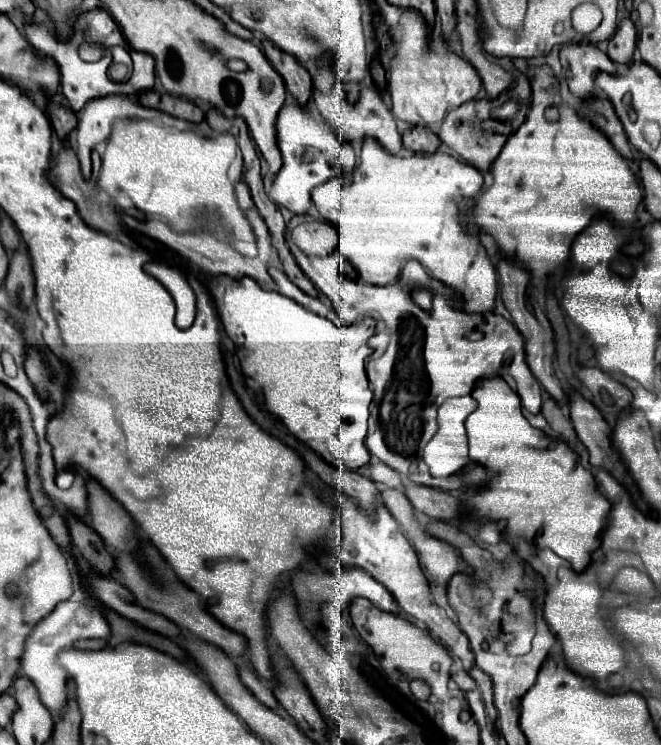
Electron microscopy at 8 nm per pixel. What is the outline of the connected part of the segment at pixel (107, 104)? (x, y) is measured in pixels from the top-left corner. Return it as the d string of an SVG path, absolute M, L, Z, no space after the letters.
M109 94L103 98L93 98L79 112L77 124L77 156L85 178L91 174L91 150L109 138L111 126L119 118L151 118L157 112L143 108L139 102L123 94Z

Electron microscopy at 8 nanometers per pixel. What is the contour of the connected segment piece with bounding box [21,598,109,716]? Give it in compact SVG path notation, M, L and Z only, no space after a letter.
M77 598L65 600L59 606L55 606L55 610L47 614L47 618L43 618L43 622L39 622L39 626L35 626L35 630L27 636L25 652L21 658L21 674L27 676L37 686L43 704L51 710L53 716L63 712L67 700L65 694L67 672L59 666L57 654L65 648L71 648L71 644L81 638L107 638L107 636L109 636L109 622L103 616L103 612L93 602Z

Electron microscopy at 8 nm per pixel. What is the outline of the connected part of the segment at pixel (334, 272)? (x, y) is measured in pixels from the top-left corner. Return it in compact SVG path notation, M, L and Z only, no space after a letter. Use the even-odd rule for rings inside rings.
M295 214L287 224L285 238L301 270L333 302L339 318L343 318L349 324L355 324L367 318L371 312L375 312L389 330L389 344L385 352L379 358L369 358L365 364L367 378L373 386L373 404L375 404L375 408L369 410L371 412L369 432L365 440L367 448L381 462L401 472L415 484L441 488L441 490L461 488L465 484L463 478L457 476L435 478L429 474L427 464L421 458L419 450L425 448L425 444L431 440L431 436L437 430L437 410L427 410L427 408L437 408L439 402L451 396L469 394L481 376L499 374L507 366L509 374L517 382L517 394L521 398L523 408L531 414L537 414L541 408L541 388L525 362L523 336L501 314L495 312L473 314L461 310L457 304L459 294L451 286L445 286L443 282L431 278L415 260L405 266L403 274L395 284L387 286L361 284L341 276L339 272L341 254L337 248L325 256L307 256L297 248L297 244L293 242L293 230L303 222L323 222L323 224L329 222L323 218L313 218L309 214ZM415 290L427 290L433 294L431 312L425 312L421 306L413 302ZM475 326L479 326L483 338L467 340L465 332Z

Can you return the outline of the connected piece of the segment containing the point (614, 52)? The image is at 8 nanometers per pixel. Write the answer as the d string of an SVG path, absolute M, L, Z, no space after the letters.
M623 18L617 24L617 30L615 30L615 34L611 36L611 40L607 44L609 58L615 60L615 62L621 62L621 64L629 64L631 58L633 58L635 42L637 42L635 22L631 18Z

